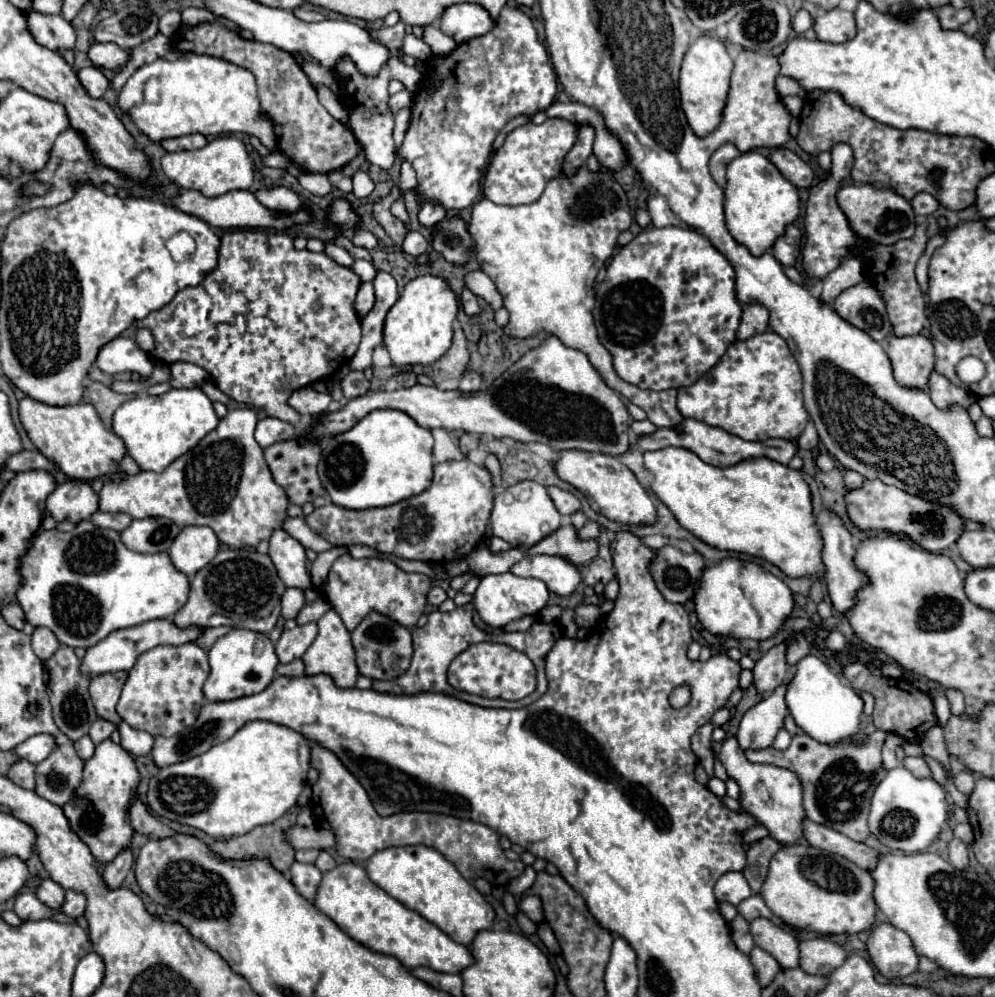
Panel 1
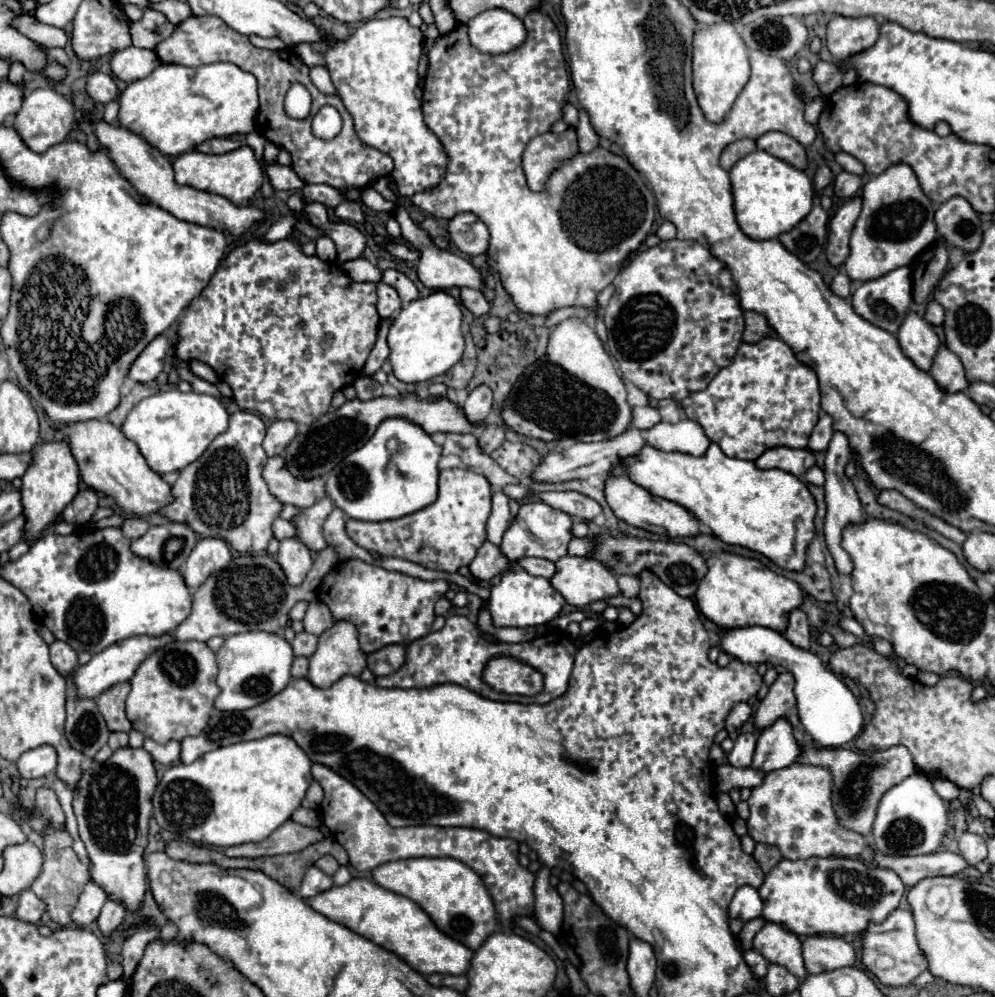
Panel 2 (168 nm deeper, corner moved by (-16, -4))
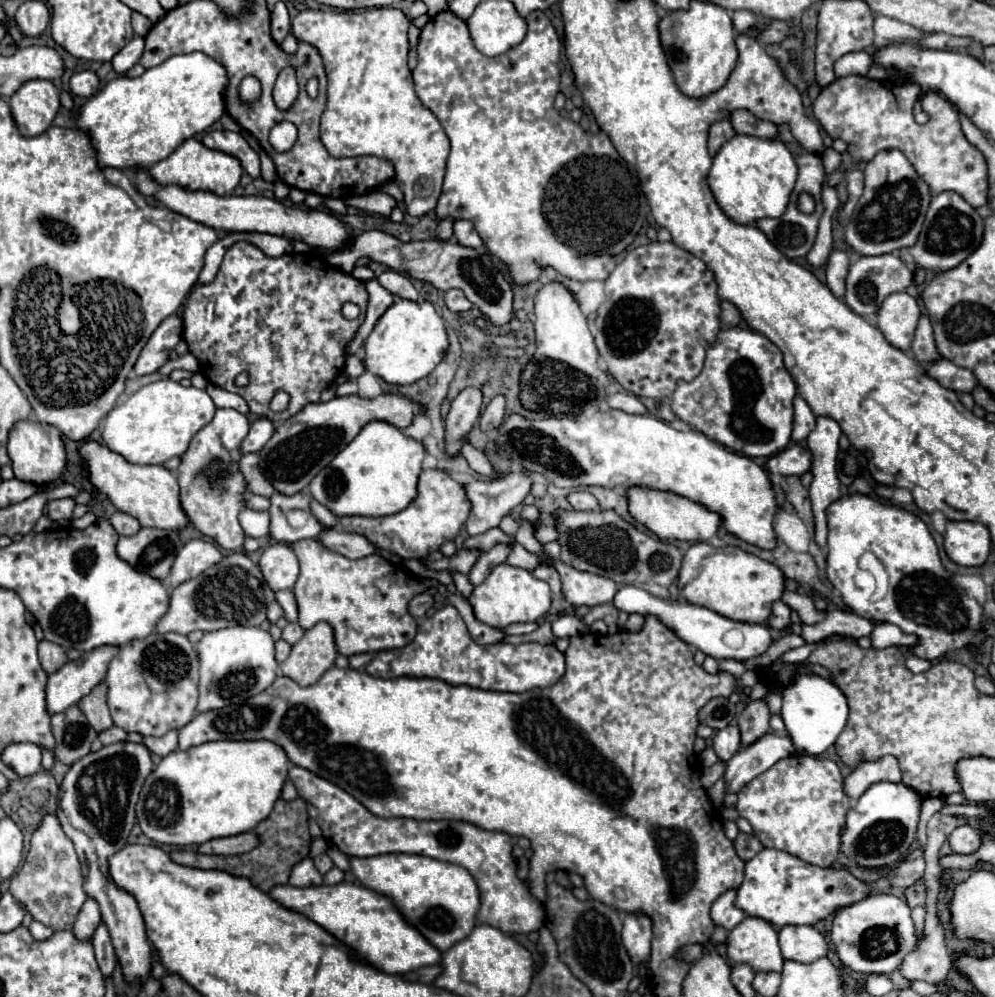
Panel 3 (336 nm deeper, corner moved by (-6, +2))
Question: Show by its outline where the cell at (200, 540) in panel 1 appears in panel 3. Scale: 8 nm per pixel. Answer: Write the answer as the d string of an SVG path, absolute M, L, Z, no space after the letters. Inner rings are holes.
M204 539L188 541L176 555L174 567L168 575L170 587L178 587L180 583L196 577L198 573L206 571L210 565L216 565L220 559L222 559L222 553L214 543L208 543Z

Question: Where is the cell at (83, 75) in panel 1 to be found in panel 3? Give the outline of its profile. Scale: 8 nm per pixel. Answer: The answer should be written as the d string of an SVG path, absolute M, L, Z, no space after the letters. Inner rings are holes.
M80 71L70 77L70 93L78 97L92 97L100 89L100 79L94 71Z

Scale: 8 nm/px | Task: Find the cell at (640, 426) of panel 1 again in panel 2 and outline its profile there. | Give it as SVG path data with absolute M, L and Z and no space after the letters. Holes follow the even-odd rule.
M644 405L644 407L632 407L632 425L636 429L648 429L654 427L660 421L658 409Z

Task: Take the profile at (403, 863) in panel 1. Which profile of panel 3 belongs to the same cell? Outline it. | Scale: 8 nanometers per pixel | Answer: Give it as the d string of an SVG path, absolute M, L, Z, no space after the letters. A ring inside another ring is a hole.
M388 853L364 859L354 857L350 859L350 865L364 887L392 897L394 905L402 911L406 921L440 951L446 951L454 943L466 939L476 925L480 891L472 875L460 865L406 853Z

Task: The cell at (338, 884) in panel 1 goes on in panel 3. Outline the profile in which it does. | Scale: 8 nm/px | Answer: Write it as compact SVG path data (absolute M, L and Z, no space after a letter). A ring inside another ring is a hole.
M346 881L318 887L278 885L270 891L270 897L292 911L304 913L308 919L316 921L320 927L338 937L344 945L352 947L360 959L366 959L384 973L400 975L426 965L438 965L442 961L442 951L430 945L430 941L426 941L426 937L404 919L390 897L380 895L364 885Z

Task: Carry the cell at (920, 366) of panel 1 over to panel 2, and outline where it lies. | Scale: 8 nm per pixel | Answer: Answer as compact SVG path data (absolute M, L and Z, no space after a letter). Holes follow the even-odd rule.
M910 311L900 325L896 339L902 351L916 363L916 367L920 367L922 371L930 371L932 359L940 347L940 339L922 315Z

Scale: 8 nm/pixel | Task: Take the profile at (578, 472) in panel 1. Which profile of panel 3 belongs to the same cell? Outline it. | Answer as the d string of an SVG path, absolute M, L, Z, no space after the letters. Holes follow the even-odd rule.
M628 487L626 499L630 515L664 541L708 541L720 527L720 517L716 513L676 493L656 491L648 487Z

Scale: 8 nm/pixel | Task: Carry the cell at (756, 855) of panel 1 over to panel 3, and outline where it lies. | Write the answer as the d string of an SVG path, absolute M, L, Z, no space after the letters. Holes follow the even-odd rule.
M740 833L734 841L734 847L736 847L738 857L742 857L742 861L750 861L754 855L758 855L764 849L762 843L758 841L758 837L748 835L748 833Z

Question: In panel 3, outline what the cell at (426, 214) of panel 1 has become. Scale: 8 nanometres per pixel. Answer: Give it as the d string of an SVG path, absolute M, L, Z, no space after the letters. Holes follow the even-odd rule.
M456 219L454 221L454 237L464 247L472 247L472 249L480 249L482 247L482 239L478 237L478 231L466 219Z

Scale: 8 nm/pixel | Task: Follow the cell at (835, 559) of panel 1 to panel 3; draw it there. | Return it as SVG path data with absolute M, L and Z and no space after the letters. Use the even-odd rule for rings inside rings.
M818 417L814 431L808 435L808 449L812 451L812 483L810 483L810 501L814 509L814 525L816 525L816 543L826 545L826 535L828 535L828 519L826 511L828 507L842 497L840 489L840 479L838 479L838 439L842 431L840 425L834 419L828 417Z

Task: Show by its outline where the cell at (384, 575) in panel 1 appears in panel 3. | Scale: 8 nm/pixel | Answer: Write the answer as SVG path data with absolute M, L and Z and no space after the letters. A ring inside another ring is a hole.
M302 539L292 545L300 561L300 577L294 585L298 601L298 623L302 629L326 621L334 629L336 647L342 655L376 653L396 649L414 639L418 621L408 613L412 597L438 587L436 579L420 579L400 567L394 567L380 555L346 559L322 547L316 539Z

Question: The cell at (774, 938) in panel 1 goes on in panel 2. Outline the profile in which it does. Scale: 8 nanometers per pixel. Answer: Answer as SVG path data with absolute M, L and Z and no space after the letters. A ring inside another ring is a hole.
M766 923L754 937L754 951L760 951L766 961L788 967L800 981L808 975L802 959L800 939L778 923Z

